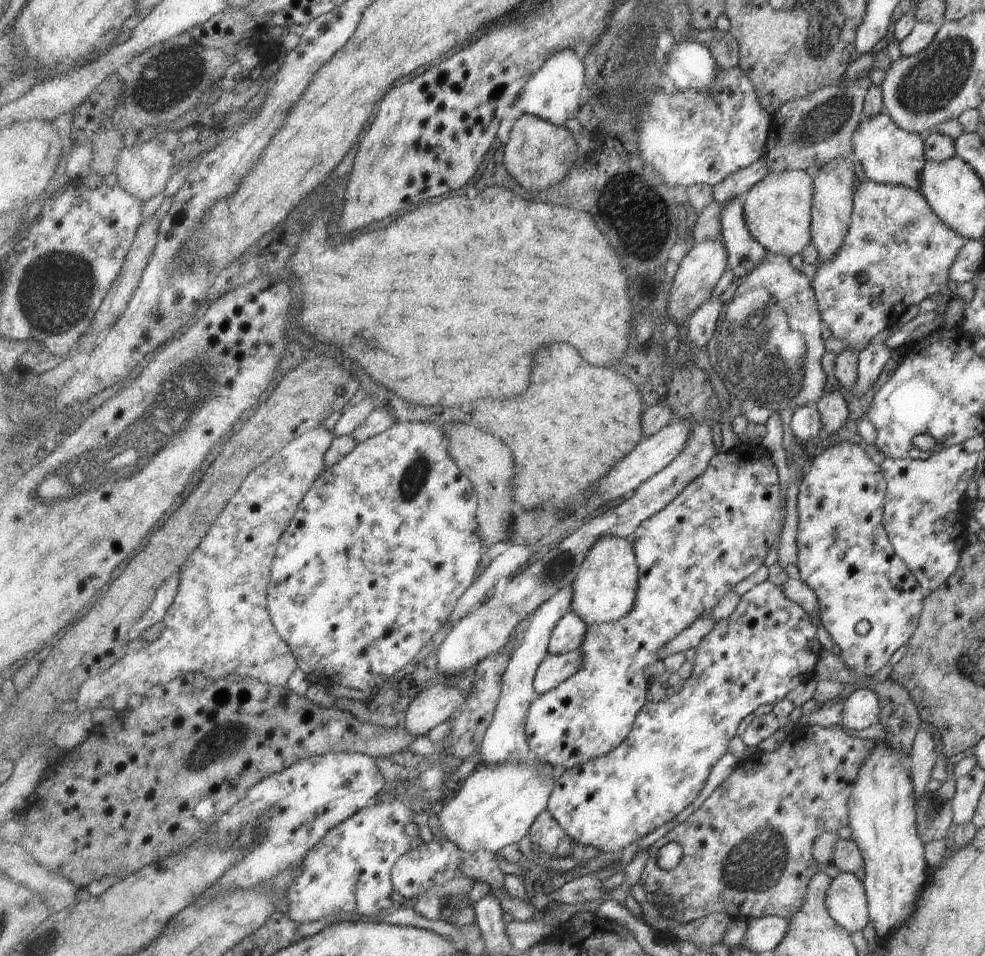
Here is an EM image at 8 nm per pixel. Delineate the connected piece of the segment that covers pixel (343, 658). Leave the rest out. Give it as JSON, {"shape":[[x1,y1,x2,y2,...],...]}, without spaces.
{"shape":[[400,422,386,432,357,445,344,460,327,468,320,479,313,484,308,495,297,510,297,515,289,524,277,550,272,566,272,583,268,588,268,608,277,632,281,632,297,658,300,669,309,679,321,686,333,684,350,687,363,692,372,692,387,678,404,670,429,644,433,636,443,629,456,611,461,596,469,591,477,576,477,567,485,550,480,534,477,510,480,497,472,481,459,469,452,456,453,438,448,430,438,422]]}

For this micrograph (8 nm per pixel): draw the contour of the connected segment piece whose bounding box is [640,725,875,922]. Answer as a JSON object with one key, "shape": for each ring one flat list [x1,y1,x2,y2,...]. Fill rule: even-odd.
{"shape":[[795,725,787,732,783,742,777,750,773,752,756,752,747,758,745,761,740,761,735,767,730,776,723,781,712,794,703,802,697,811,687,815,687,819,680,822,678,826,674,827,665,836,656,841,649,849,649,858,646,863,645,870,641,877,645,890,649,896,655,896,656,907,660,911,660,915,668,919,679,920,679,922,694,922,698,919,705,918,705,916,725,912,732,918,745,918,747,920,776,915,777,917,789,920,796,911,801,908,807,896,808,881,816,875,817,866,814,862,814,856,811,851,813,840,826,831,837,831,848,824,848,815,846,810,846,800,850,791,852,790,852,782,856,777,856,770,861,768,861,762,869,756,869,752,875,748,873,740,849,736,843,728,837,725,831,725,828,728,821,726,809,725],[667,844,679,844,683,848,683,860,677,868,672,870,663,870,659,866,659,850],[663,894,669,894,671,900,677,900,677,906,663,906]]}

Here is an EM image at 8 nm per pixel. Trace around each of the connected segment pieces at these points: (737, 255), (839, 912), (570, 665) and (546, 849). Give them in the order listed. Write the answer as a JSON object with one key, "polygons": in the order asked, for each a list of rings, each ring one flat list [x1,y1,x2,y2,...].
{"polygons":[[[737,198,721,204,722,238,728,249,729,269,741,278,759,268,768,252,751,235,744,211]],[[839,873,831,880,825,905,832,920,849,934,860,932,869,922,864,889,853,873]],[[583,648,565,654,549,654,538,669,535,678,535,688,539,695,553,691,565,680,575,676,584,663,585,652]],[[548,811,537,818,528,837,543,854,551,858,570,857,573,846,577,846,577,840,573,840]]]}

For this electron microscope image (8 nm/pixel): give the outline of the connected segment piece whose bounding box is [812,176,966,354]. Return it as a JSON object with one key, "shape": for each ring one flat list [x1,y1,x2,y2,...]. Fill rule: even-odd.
{"shape":[[860,176,841,250,837,256,816,264,813,274,812,288,819,302,821,321,826,323,833,338,842,341,845,350,861,352,876,334,894,326,910,305,919,305,929,296,937,296,948,282,947,270,965,242,937,220,920,192,904,186,877,184]]}

